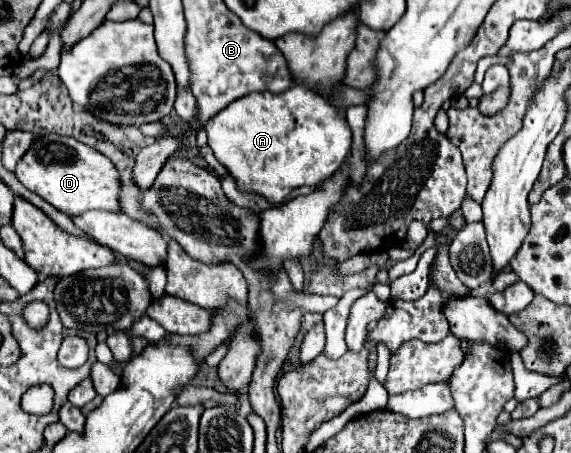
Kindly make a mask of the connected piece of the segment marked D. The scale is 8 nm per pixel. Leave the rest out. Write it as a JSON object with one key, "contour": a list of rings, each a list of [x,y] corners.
{"contour":[[[46,134],[36,138],[34,148],[18,162],[16,178],[30,192],[68,216],[80,216],[88,210],[120,212],[120,178],[116,166],[98,150],[68,136]]]}

